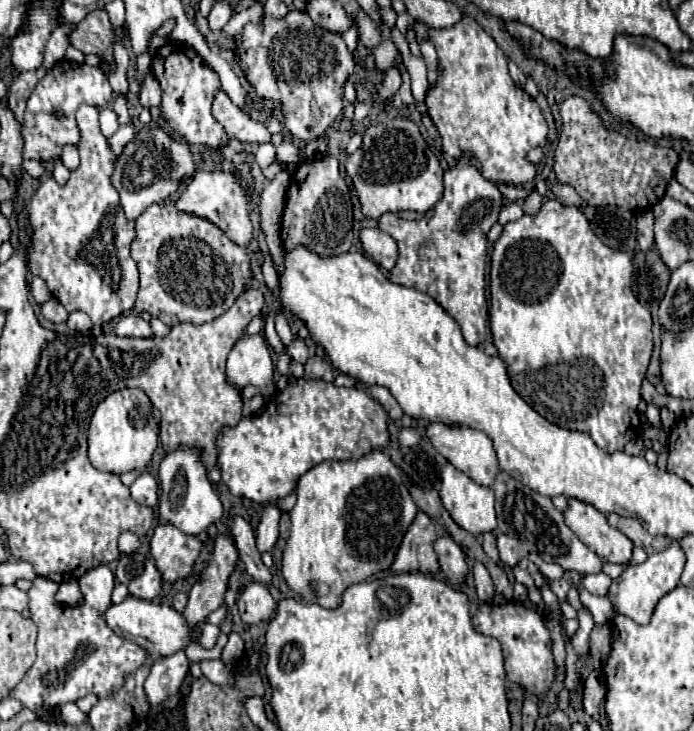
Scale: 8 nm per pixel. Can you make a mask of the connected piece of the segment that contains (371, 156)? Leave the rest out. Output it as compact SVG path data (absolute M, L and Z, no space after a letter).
M393 118L371 124L363 136L361 148L347 158L347 174L353 180L367 218L381 218L387 212L415 210L427 212L443 198L443 168L439 160L429 158L429 146L419 134L417 124L407 118Z

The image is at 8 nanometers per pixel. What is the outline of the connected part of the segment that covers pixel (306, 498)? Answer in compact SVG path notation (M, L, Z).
M371 452L349 462L321 462L299 478L295 492L297 504L289 514L291 526L283 548L281 574L287 586L301 596L305 604L319 604L327 610L335 610L341 606L341 596L351 584L365 582L391 568L399 544L415 520L417 506L411 500L397 466L385 452Z

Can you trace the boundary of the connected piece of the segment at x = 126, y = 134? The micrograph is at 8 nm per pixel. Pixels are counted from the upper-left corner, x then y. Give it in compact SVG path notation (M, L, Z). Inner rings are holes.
M131 118L125 126L121 126L121 128L109 138L109 142L111 142L111 150L115 150L115 154L119 156L121 150L123 150L123 146L133 138L133 134L135 134L135 126L133 126L133 118Z

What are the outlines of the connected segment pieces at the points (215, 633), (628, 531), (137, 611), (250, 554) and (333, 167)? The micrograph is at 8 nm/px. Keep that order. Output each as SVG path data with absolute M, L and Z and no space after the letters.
M203 622L203 624L201 624L201 636L197 638L197 642L199 642L203 648L213 648L215 642L217 642L217 638L219 638L219 634L221 634L219 626Z
M609 514L607 520L613 528L623 532L635 546L643 548L645 552L653 552L653 536L635 518L623 518L619 514Z
M127 596L123 602L107 606L103 616L105 616L107 626L117 636L139 644L151 656L171 656L177 650L185 648L191 640L191 628L187 628L181 614L175 608L171 608L169 604L155 604L155 602L147 602L147 600Z
M233 516L231 518L231 538L233 538L235 548L239 552L239 558L247 566L247 572L255 580L259 580L263 584L269 584L271 582L271 572L263 566L261 554L255 548L255 534L253 534L249 522L243 516Z
M323 154L321 158L305 160L303 164L299 164L299 168L291 176L291 186L287 190L287 204L281 224L283 246L291 248L305 244L317 254L343 254L351 248L353 242L351 222L351 196L349 186L339 170L339 158L333 154Z

